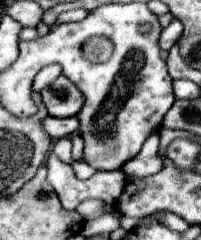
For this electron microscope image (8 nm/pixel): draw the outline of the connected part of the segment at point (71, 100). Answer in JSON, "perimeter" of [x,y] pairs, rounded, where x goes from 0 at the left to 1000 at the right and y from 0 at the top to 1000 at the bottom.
{"perimeter":[[[294,317],[254,358],[204,375],[204,400],[244,483],[373,483],[413,433],[403,383],[323,317]]]}

